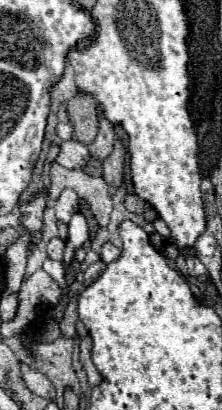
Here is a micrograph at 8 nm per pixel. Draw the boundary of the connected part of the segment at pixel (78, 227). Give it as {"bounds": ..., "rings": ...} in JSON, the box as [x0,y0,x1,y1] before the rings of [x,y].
{"bounds":[62,212,88,266],"rings":[[[76,212],[68,224],[68,244],[66,244],[66,252],[64,252],[64,260],[62,264],[68,266],[74,260],[74,250],[80,248],[86,240],[88,240],[88,224],[82,212]]]}

